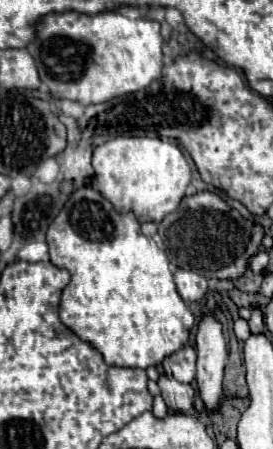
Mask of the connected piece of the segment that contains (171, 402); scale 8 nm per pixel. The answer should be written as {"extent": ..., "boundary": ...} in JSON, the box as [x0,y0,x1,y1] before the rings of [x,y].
{"extent":[159,375,195,411],"boundary":[[[161,375],[159,377],[159,387],[161,387],[161,397],[165,399],[167,407],[171,411],[191,411],[193,399],[195,399],[195,389],[191,385],[183,385],[175,381],[173,377]]]}

